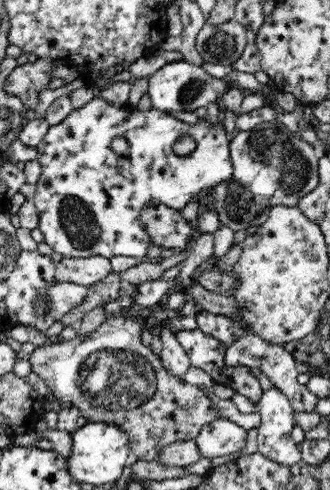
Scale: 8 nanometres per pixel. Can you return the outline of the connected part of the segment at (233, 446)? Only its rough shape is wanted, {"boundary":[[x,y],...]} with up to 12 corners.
{"boundary":[[219,418],[205,424],[194,442],[212,460],[241,450],[247,431]]}

